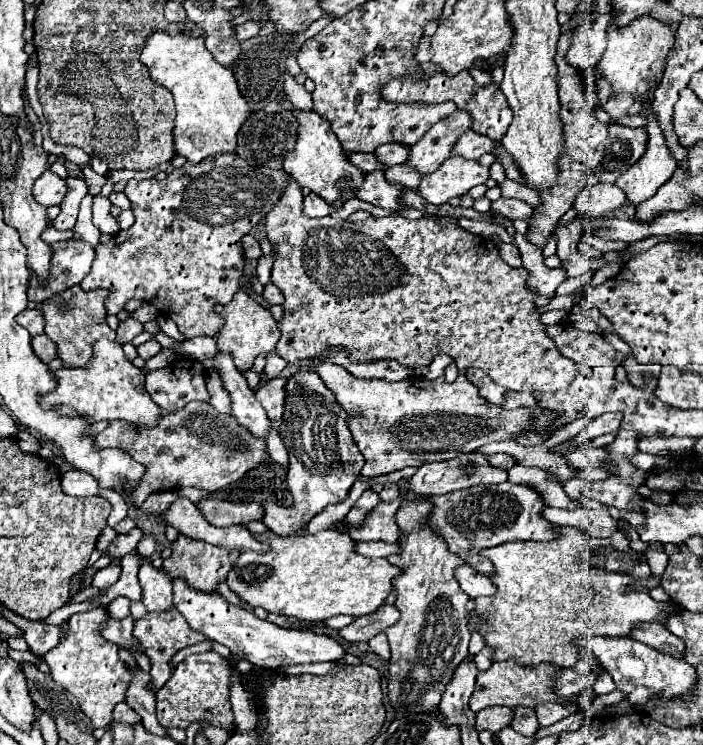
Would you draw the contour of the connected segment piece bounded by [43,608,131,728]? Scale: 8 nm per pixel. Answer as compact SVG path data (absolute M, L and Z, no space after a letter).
M103 608L71 616L67 636L61 638L61 642L43 656L43 662L47 662L51 668L51 678L77 698L93 728L105 728L111 724L113 708L125 700L125 690L131 682L131 674L125 662L117 656L117 646L99 634L105 620L107 612Z

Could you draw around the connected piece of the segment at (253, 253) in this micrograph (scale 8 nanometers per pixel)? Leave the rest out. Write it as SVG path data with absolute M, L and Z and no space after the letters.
M251 234L243 236L243 246L245 246L245 258L249 258L249 260L261 258L261 254L263 254L261 246L259 246L259 242Z

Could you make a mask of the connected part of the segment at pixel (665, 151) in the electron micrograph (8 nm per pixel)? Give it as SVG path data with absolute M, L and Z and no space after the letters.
M649 102L643 104L641 114L649 120L649 124L647 124L647 134L649 134L647 150L645 150L643 158L637 160L619 178L619 182L615 182L615 186L619 186L627 194L627 202L633 206L651 198L659 190L659 186L663 186L673 176L673 172L677 168L675 160L669 154L669 148L665 146L665 136L657 124L655 114L651 112Z

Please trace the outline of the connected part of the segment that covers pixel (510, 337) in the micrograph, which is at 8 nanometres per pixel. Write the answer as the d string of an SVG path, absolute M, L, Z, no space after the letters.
M287 178L287 186L283 190L283 196L273 206L273 210L265 216L267 238L277 246L277 258L275 258L275 264L271 270L271 282L275 286L279 286L279 290L285 296L285 300L281 302L283 318L277 320L281 338L279 338L275 350L287 362L287 366L309 364L309 362L323 364L327 360L329 348L343 348L343 350L347 350L349 360L357 362L357 364L373 362L373 360L397 360L401 366L409 366L409 368L427 366L427 364L431 364L431 360L437 354L449 354L449 356L453 356L453 360L459 364L461 370L475 366L475 368L483 370L485 374L489 374L495 384L505 386L515 392L555 392L555 390L567 388L571 384L571 380L575 378L575 374L577 374L575 362L571 362L569 358L563 358L559 354L559 350L555 348L551 338L547 338L547 334L545 334L545 326L541 324L541 314L535 312L535 304L533 304L535 294L525 288L527 270L525 268L511 268L509 264L505 264L499 256L497 244L491 238L481 238L481 236L469 234L467 230L459 228L457 224L437 224L427 218L407 220L401 216L387 216L387 218L369 216L363 222L349 222L349 220L341 220L337 216L325 216L319 220L311 220L311 218L303 216L301 202L303 202L303 194L301 194L299 184L293 178Z

